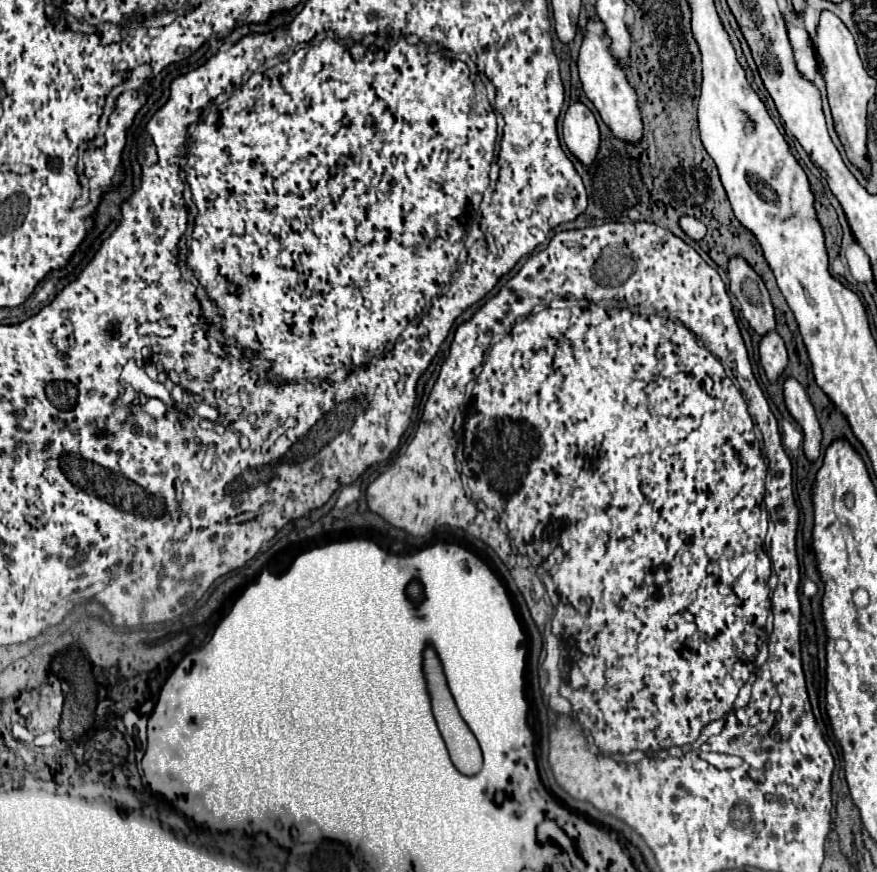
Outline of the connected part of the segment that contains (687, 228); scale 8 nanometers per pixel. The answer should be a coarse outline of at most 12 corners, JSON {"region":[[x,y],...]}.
{"region":[[683,215],[679,225],[691,239],[703,239],[707,233],[699,219]]}

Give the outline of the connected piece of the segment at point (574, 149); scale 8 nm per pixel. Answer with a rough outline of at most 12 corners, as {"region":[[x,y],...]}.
{"region":[[581,101],[563,119],[567,149],[585,165],[599,151],[595,115]]}

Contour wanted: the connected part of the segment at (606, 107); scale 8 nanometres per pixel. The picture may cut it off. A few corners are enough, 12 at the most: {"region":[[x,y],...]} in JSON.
{"region":[[589,19],[577,59],[585,95],[623,141],[643,131],[637,95],[603,21]]}

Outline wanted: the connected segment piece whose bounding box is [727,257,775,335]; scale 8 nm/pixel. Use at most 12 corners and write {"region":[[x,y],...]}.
{"region":[[731,257],[729,289],[747,323],[775,329],[775,311],[761,277]]}

